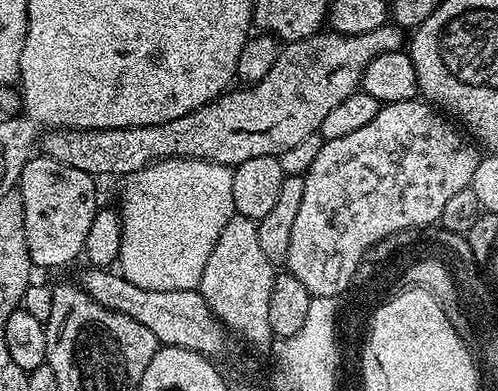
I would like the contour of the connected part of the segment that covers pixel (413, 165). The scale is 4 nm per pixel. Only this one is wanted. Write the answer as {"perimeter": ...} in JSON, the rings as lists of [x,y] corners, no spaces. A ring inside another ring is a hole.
{"perimeter":[[[417,97],[410,101],[383,104],[374,121],[369,121],[364,128],[349,133],[347,137],[321,142],[318,157],[314,157],[310,169],[303,174],[302,206],[290,232],[287,274],[298,277],[312,296],[335,300],[344,295],[341,287],[352,275],[360,252],[373,239],[379,239],[380,235],[396,227],[408,231],[421,229],[427,223],[435,224],[450,197],[471,187],[474,169],[478,169],[482,158],[477,144],[462,133],[455,122],[447,121],[452,122],[433,104]]]}

